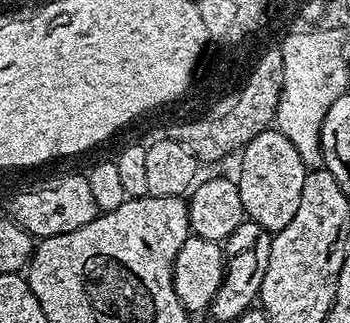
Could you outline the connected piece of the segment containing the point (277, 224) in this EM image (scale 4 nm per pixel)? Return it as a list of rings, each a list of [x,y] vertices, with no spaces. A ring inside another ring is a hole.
[[[273,127],[255,135],[255,139],[240,150],[240,157],[241,170],[235,174],[235,180],[246,218],[266,229],[269,235],[275,235],[287,227],[287,223],[295,219],[295,211],[299,211],[299,195],[303,195],[303,179],[307,172],[303,159],[299,159],[299,151],[291,147],[291,139]]]

